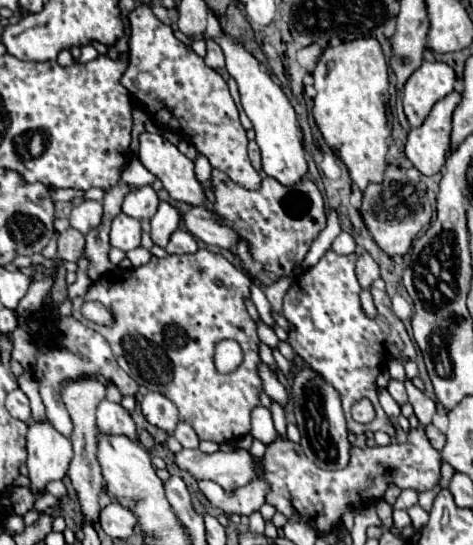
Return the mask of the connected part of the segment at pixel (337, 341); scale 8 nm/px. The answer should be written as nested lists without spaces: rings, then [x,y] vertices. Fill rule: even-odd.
[[[329,250],[313,268],[307,268],[291,286],[293,288],[283,300],[283,316],[293,324],[293,330],[289,330],[289,344],[293,350],[339,390],[347,428],[351,432],[361,434],[367,430],[383,430],[393,438],[395,430],[387,422],[387,416],[377,400],[375,380],[391,358],[415,358],[415,348],[403,322],[393,314],[391,300],[387,306],[387,292],[371,288],[377,314],[375,318],[369,318],[361,308],[363,288],[355,278],[355,254],[341,256],[333,250]],[[363,398],[369,398],[375,408],[375,420],[369,424],[355,422],[351,416],[353,404]]]

